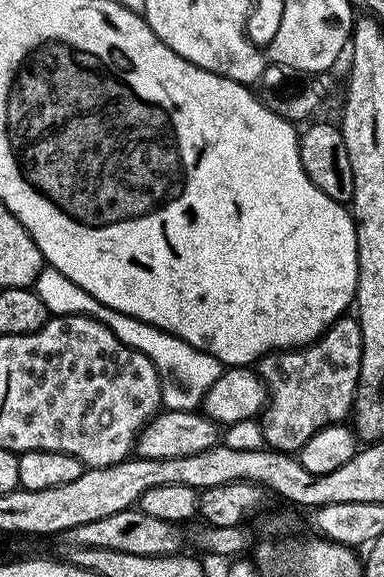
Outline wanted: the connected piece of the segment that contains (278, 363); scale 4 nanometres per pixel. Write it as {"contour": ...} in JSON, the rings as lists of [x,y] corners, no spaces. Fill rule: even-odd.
{"contour":[[[345,314],[338,317],[313,344],[305,344],[303,348],[285,348],[283,352],[267,352],[261,356],[254,365],[254,371],[268,389],[266,407],[258,420],[265,445],[277,452],[296,454],[302,445],[314,438],[314,434],[318,434],[318,430],[347,421],[357,396],[361,354],[359,322],[355,315]]]}

